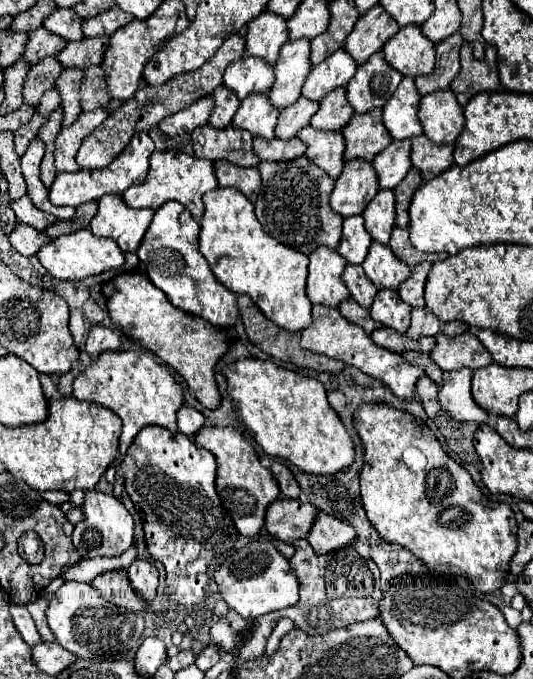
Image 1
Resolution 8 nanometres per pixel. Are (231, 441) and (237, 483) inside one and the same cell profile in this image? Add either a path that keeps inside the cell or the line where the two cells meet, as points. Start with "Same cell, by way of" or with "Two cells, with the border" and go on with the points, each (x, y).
Same cell, by way of (233, 462)

